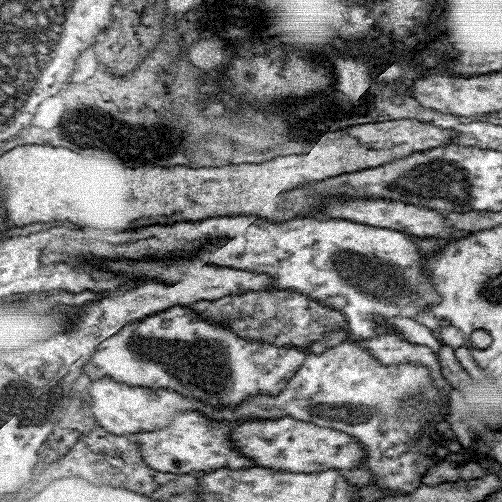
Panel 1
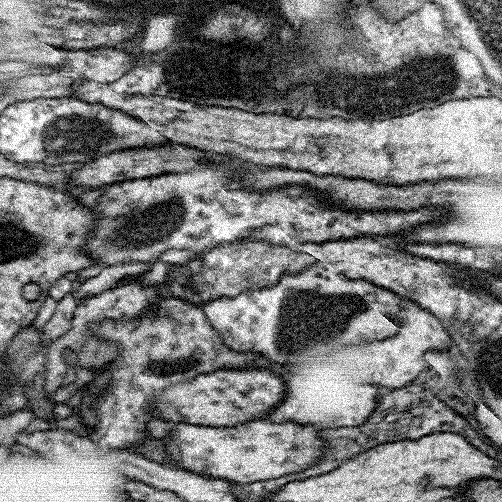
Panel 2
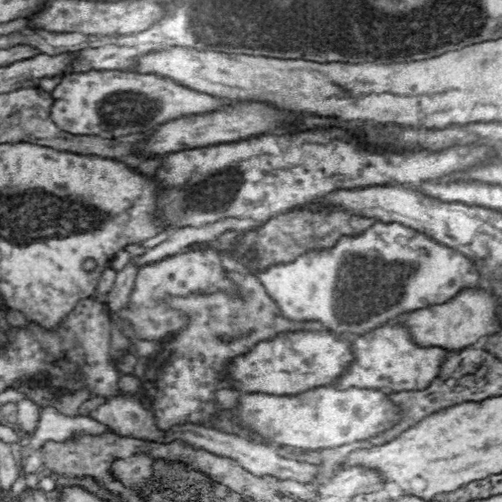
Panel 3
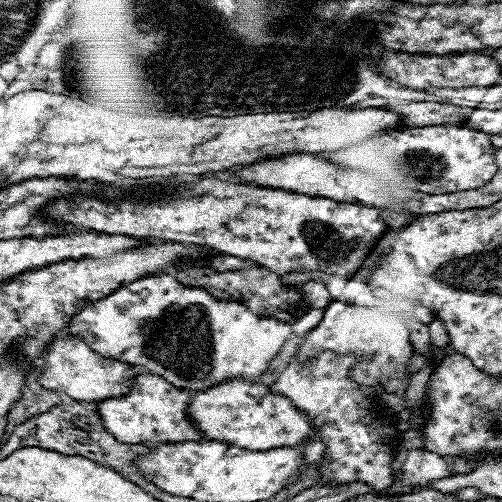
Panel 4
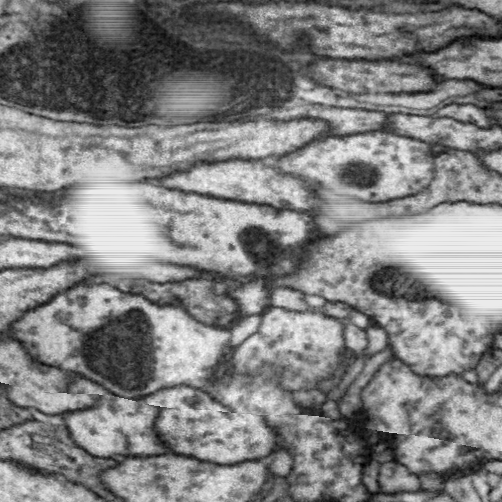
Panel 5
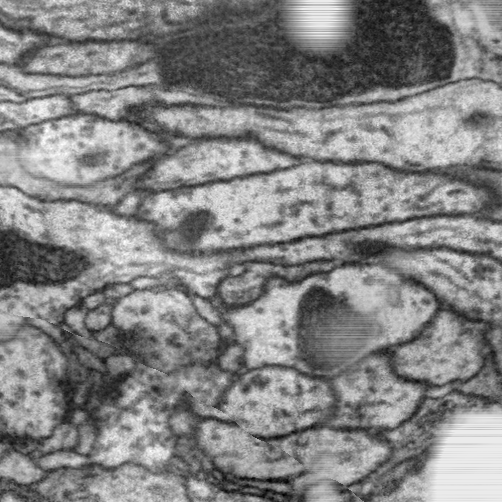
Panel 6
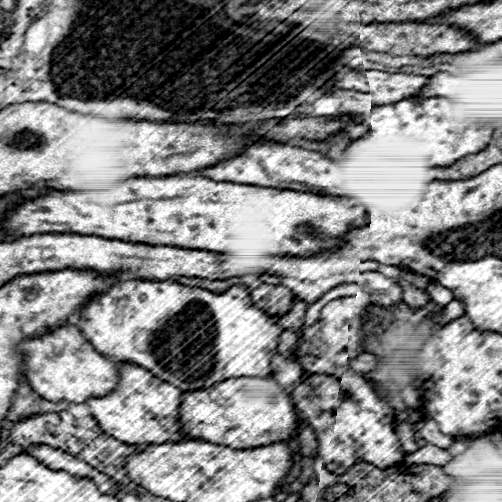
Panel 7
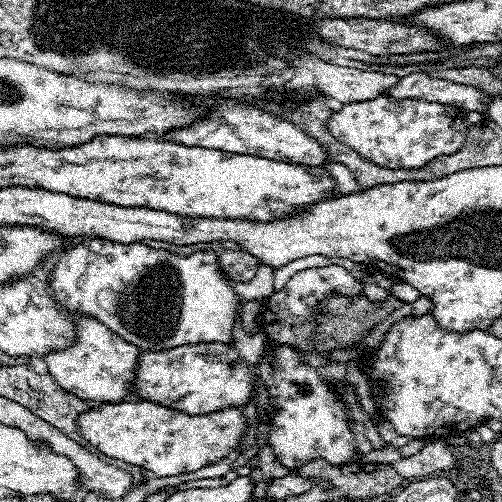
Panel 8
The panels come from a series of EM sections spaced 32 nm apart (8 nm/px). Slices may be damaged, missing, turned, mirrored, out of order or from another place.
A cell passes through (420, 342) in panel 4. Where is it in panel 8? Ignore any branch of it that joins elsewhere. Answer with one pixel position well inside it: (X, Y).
(377, 294)

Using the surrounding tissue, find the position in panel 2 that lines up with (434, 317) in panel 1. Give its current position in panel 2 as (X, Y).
(78, 270)

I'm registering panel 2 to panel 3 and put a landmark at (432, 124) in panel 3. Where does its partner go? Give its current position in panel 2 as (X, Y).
(404, 181)

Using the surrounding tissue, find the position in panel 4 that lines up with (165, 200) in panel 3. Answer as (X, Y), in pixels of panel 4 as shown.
(380, 255)

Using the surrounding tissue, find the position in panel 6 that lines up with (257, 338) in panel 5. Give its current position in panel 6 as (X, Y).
(195, 319)

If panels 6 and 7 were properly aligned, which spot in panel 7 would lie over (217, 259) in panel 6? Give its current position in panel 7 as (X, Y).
(294, 268)

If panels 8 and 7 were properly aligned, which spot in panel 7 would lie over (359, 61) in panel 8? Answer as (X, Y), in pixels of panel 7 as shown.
(382, 65)

